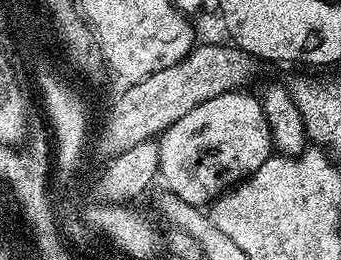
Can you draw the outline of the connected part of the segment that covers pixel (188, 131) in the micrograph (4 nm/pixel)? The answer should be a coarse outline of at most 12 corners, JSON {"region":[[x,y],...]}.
{"region":[[215,95],[159,138],[160,180],[208,206],[274,152],[260,100]]}

